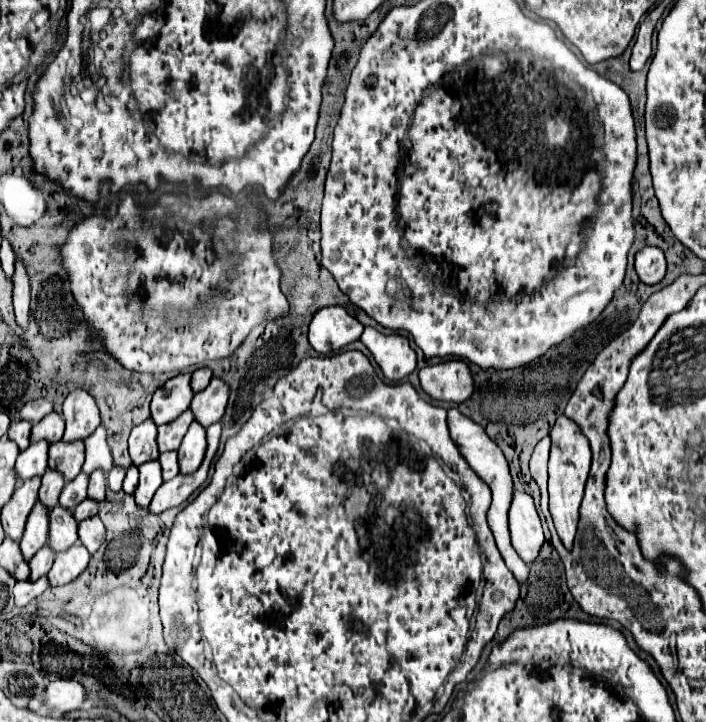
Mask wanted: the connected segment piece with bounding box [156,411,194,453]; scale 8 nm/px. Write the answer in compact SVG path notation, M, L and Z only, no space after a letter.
M184 411L176 421L160 425L158 427L158 437L156 437L160 453L162 451L176 451L180 447L180 443L182 443L182 439L184 439L192 421L194 421L192 411Z

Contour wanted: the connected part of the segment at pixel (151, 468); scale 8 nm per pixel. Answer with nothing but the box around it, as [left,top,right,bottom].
[134,461,162,507]

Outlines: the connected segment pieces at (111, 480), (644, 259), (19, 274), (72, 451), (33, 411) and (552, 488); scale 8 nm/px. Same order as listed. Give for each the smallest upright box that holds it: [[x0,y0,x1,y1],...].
[[108,467,126,491],[636,247,666,285],[12,259,30,331],[48,441,84,481],[20,399,52,423],[548,417,590,551]]

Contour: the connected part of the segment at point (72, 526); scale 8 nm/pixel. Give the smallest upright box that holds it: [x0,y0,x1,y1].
[48,505,78,553]

